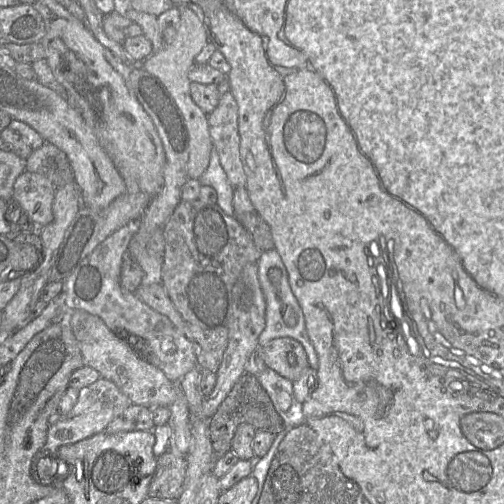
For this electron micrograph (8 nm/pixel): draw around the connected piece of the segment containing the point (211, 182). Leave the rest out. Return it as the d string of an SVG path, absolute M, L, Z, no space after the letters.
M212 148L210 163L207 170L199 178L201 185L211 186L217 192L217 204L223 211L234 216L233 193L234 187L230 184L228 177L223 170L217 150Z

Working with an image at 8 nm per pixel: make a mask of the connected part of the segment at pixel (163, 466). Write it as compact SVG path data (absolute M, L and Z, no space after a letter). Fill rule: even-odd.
M169 451L157 457L157 467L149 484L148 496L161 500L180 497L187 471L186 457L175 456Z

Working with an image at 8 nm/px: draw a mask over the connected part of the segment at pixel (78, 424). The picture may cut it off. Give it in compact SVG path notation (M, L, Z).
M100 377L91 385L80 389L77 403L72 410L64 418L49 425L46 443L33 458L32 473L34 470L35 476L39 478L37 466L45 454L57 457L60 447L75 444L95 434L104 432L107 426L131 404L133 404L131 400L112 381L103 377Z

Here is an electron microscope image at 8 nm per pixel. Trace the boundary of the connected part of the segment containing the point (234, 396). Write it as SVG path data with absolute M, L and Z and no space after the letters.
M247 372L238 379L216 412L209 419L210 439L215 459L221 458L231 451L235 431L242 423L252 425L255 431L269 432L273 435L286 431L285 423L275 410L269 395L257 378Z

